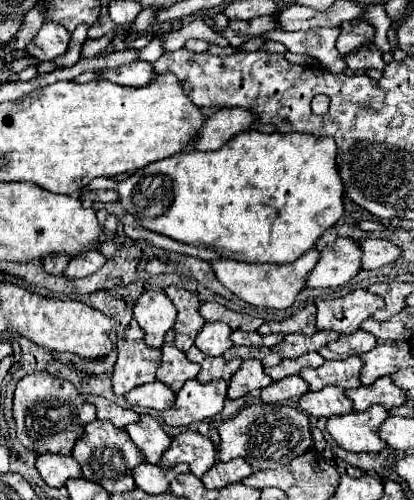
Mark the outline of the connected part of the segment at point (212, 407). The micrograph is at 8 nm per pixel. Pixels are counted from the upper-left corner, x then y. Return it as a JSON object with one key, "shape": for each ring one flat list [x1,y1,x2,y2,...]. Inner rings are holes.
{"shape":[[188,381,178,393,176,393,176,401,172,407,162,411,162,419,166,425,170,427,180,427,180,425,190,425,194,421,204,421,206,417,214,417,222,411,224,399,226,399,226,381,212,381,212,383,200,383,200,381]]}

